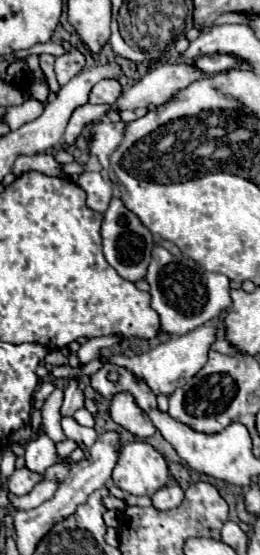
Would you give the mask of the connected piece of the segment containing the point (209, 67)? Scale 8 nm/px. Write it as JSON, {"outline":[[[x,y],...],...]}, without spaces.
{"outline":[[[210,54],[210,56],[198,56],[194,58],[192,66],[196,66],[204,76],[212,76],[216,72],[224,72],[230,68],[236,68],[244,62],[240,62],[238,58],[232,58],[230,54]]]}

